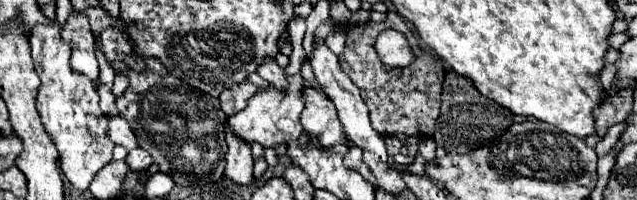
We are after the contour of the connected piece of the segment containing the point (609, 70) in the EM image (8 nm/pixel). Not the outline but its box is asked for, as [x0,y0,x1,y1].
[599,64,616,91]

